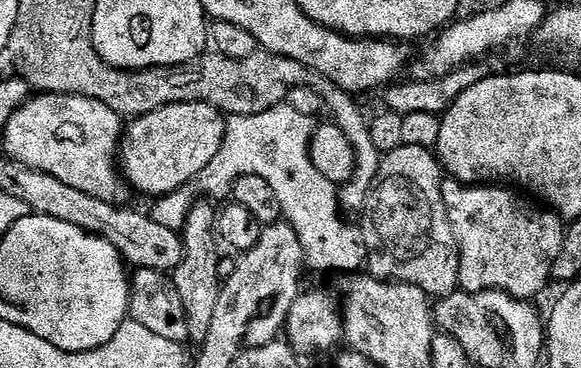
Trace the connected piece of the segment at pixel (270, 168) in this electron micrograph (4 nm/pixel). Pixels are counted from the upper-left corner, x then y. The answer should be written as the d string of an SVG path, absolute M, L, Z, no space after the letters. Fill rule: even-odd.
M285 103L254 115L229 116L224 126L224 138L218 147L218 151L210 159L210 163L206 163L206 167L200 172L198 184L200 184L202 192L209 193L209 195L204 195L215 199L214 197L227 198L232 192L233 183L239 177L258 175L258 179L266 179L266 183L274 191L281 216L285 219L285 222L290 224L297 235L297 239L300 240L305 264L318 271L330 271L332 269L342 271L341 273L356 271L359 270L356 268L364 261L364 245L360 242L355 227L347 225L340 218L342 206L340 193L335 182L327 181L314 167L314 163L310 159L308 147L312 143L313 132L313 118L298 114L293 107Z

